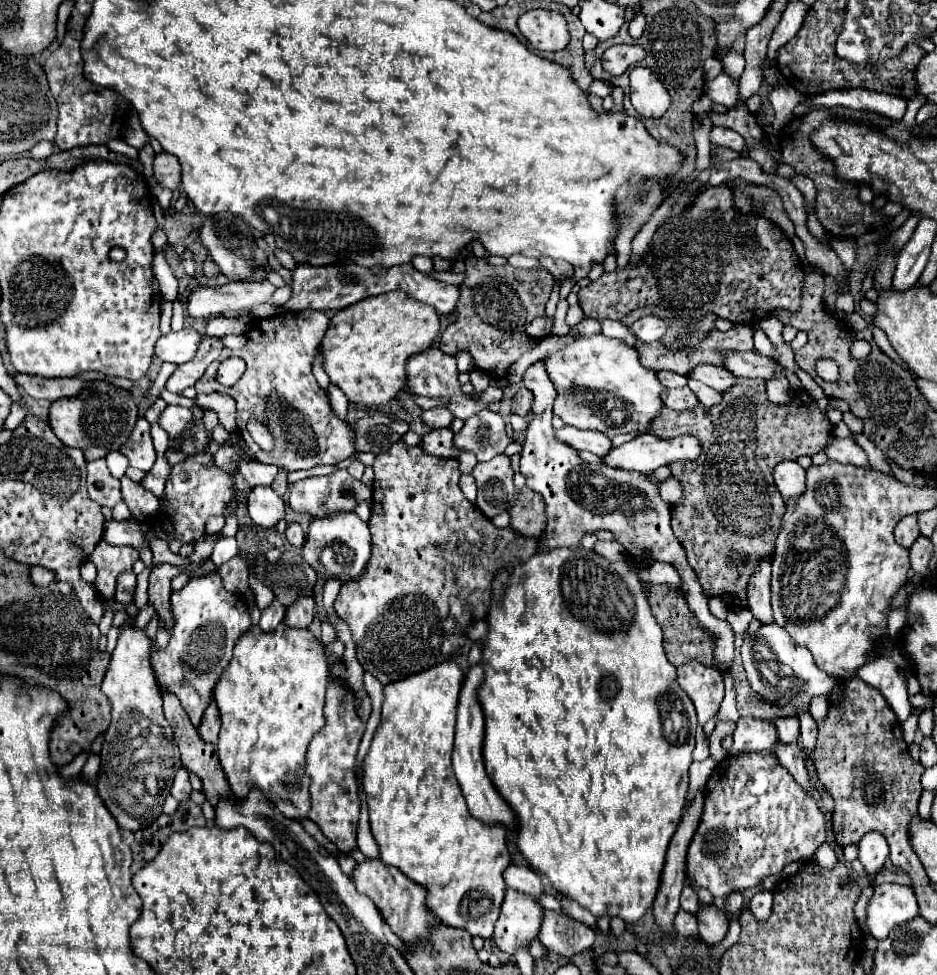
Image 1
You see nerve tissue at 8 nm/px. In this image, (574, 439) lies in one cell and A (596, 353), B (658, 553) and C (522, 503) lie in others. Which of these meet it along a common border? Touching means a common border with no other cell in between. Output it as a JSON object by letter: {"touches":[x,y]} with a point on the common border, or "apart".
{"A":{"touches":[590,429]},"B":{"touches":[565,442]},"C":"apart"}

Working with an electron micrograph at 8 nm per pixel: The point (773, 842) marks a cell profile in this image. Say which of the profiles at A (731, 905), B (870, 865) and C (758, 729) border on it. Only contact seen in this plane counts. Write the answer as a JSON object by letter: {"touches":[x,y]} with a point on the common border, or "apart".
{"A":{"touches":[730,892]},"B":"apart","C":{"touches":[752,751]}}

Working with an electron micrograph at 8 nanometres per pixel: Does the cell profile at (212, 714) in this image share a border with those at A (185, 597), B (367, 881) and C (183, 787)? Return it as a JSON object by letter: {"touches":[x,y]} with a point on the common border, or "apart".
{"A":{"touches":[204,712]},"B":"apart","C":"apart"}

